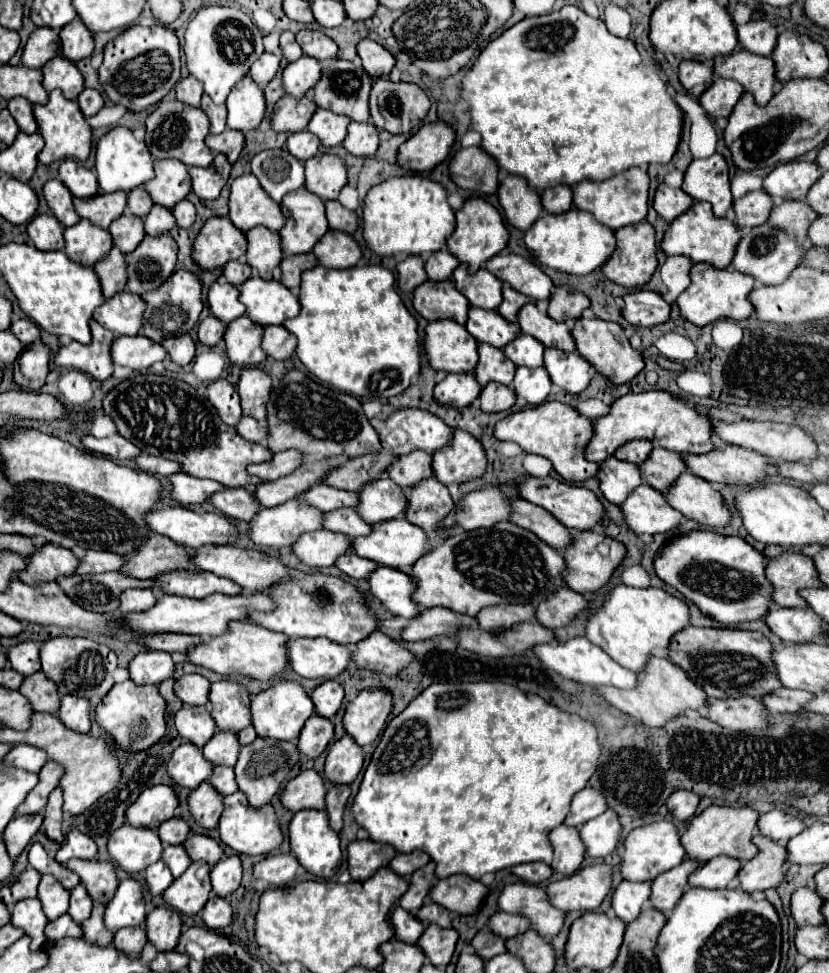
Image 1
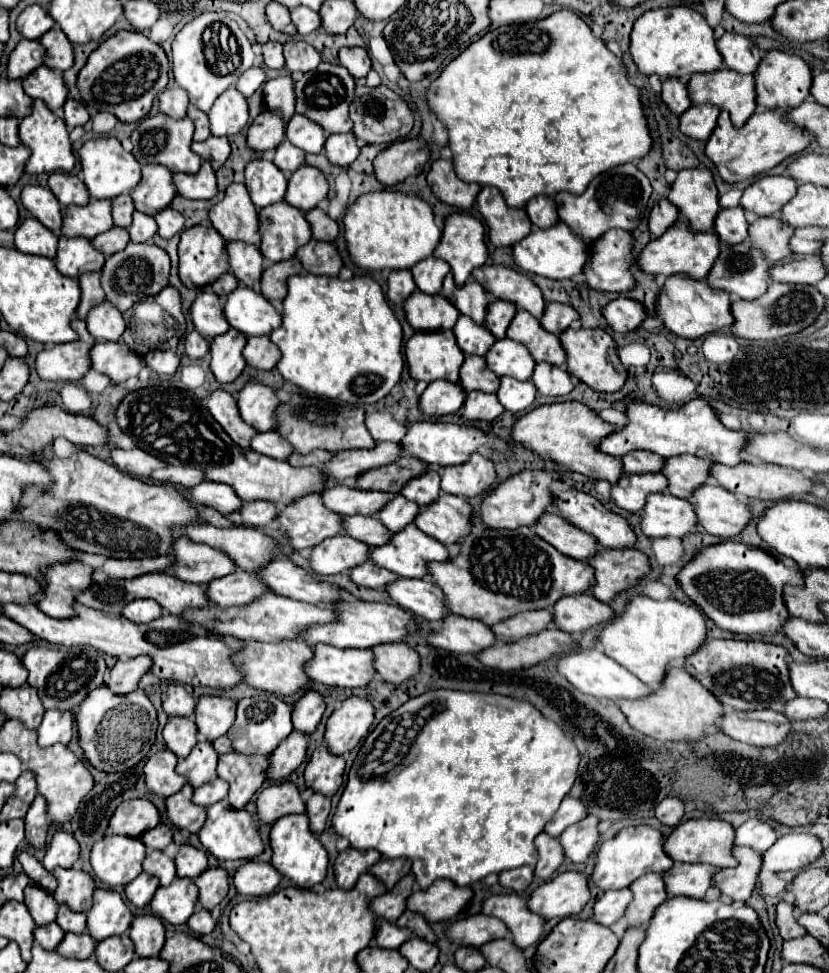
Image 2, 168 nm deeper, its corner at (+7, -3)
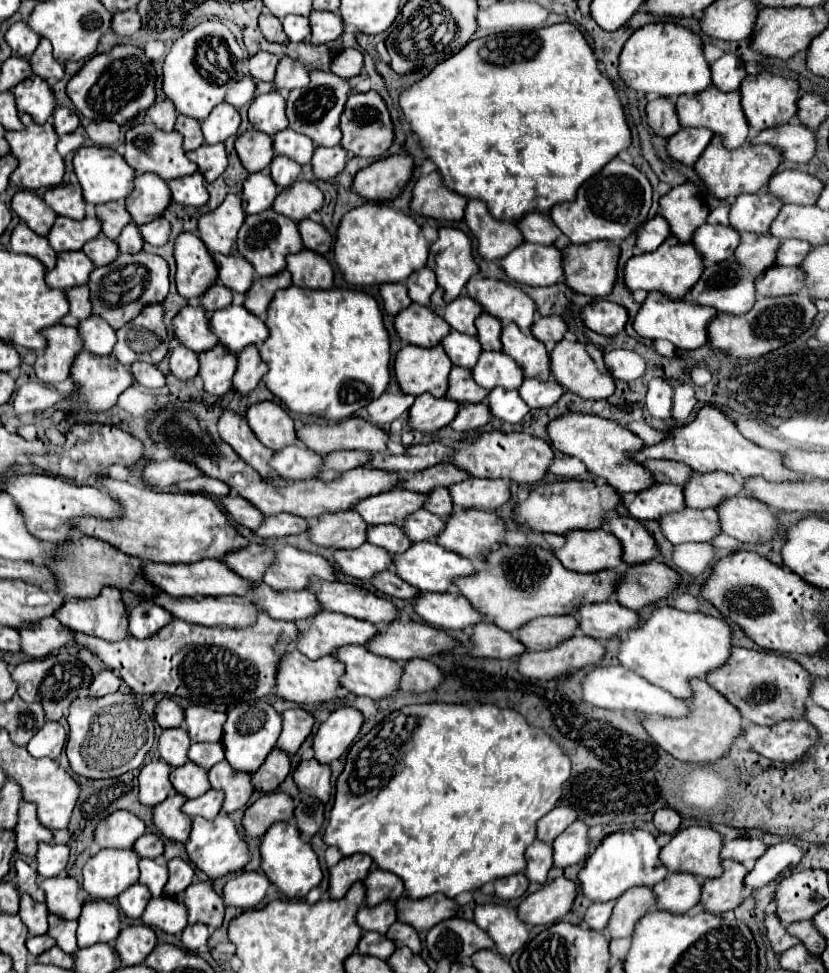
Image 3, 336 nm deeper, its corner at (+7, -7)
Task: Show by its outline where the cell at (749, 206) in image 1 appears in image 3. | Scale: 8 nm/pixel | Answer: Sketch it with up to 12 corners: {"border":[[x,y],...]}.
{"border":[[701,225],[691,239],[705,263],[725,261],[739,245],[729,225]]}

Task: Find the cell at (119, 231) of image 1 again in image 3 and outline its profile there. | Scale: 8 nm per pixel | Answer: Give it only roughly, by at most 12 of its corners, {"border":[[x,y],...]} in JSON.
{"border":[[105,235],[89,241],[83,251],[97,267],[119,255],[117,243]]}

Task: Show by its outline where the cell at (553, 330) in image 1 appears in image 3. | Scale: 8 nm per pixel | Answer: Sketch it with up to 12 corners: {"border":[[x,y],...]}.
{"border":[[509,323],[501,331],[503,353],[513,357],[525,379],[551,377],[541,341]]}

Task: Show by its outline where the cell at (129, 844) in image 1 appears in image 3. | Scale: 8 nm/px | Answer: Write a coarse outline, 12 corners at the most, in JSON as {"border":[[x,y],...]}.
{"border":[[101,849],[83,867],[93,899],[115,899],[139,879],[133,849]]}

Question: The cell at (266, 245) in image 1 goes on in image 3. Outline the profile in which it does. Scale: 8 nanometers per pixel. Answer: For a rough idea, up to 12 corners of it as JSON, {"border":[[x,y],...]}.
{"border":[[215,253],[219,279],[245,293],[255,271],[241,255]]}

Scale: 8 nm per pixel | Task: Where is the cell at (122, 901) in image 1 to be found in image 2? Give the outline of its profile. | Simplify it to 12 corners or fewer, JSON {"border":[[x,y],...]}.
{"border":[[95,891],[87,929],[97,941],[127,933],[131,909],[117,891]]}

